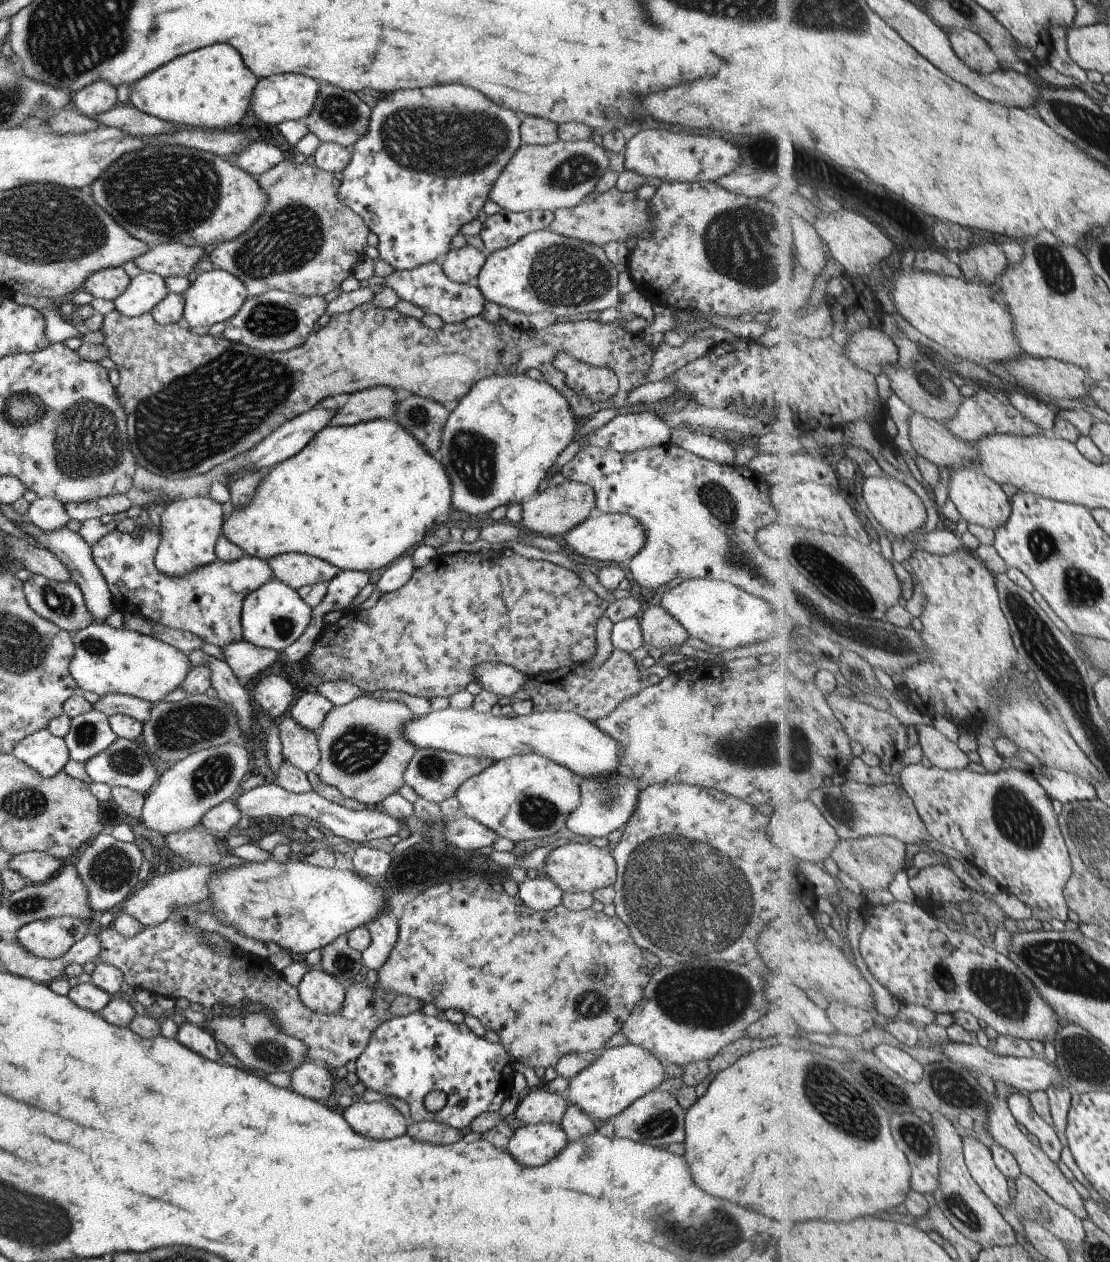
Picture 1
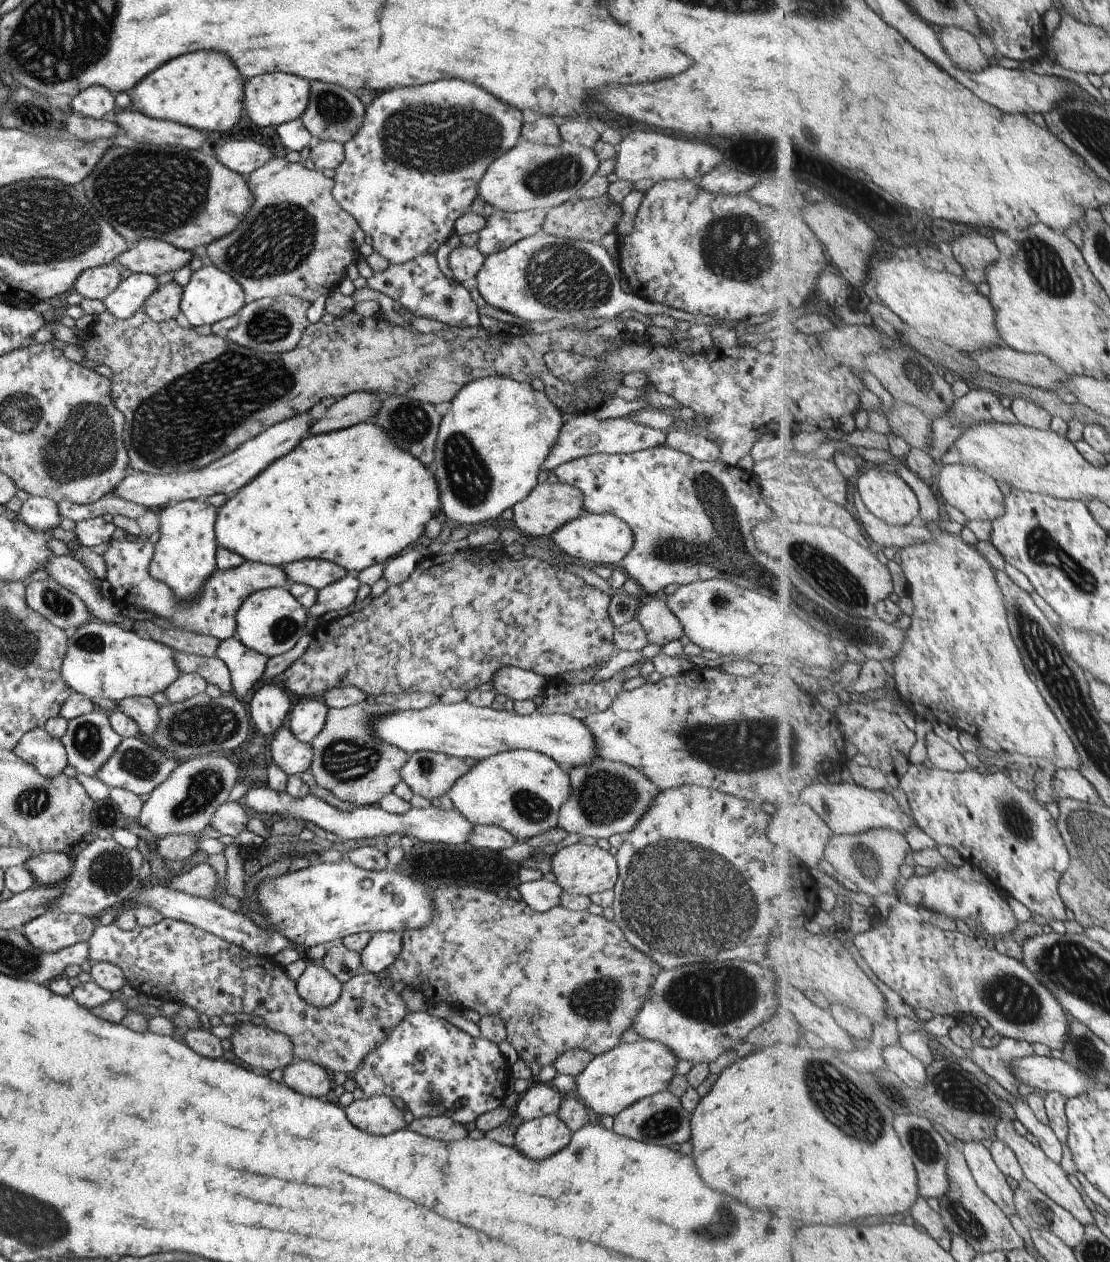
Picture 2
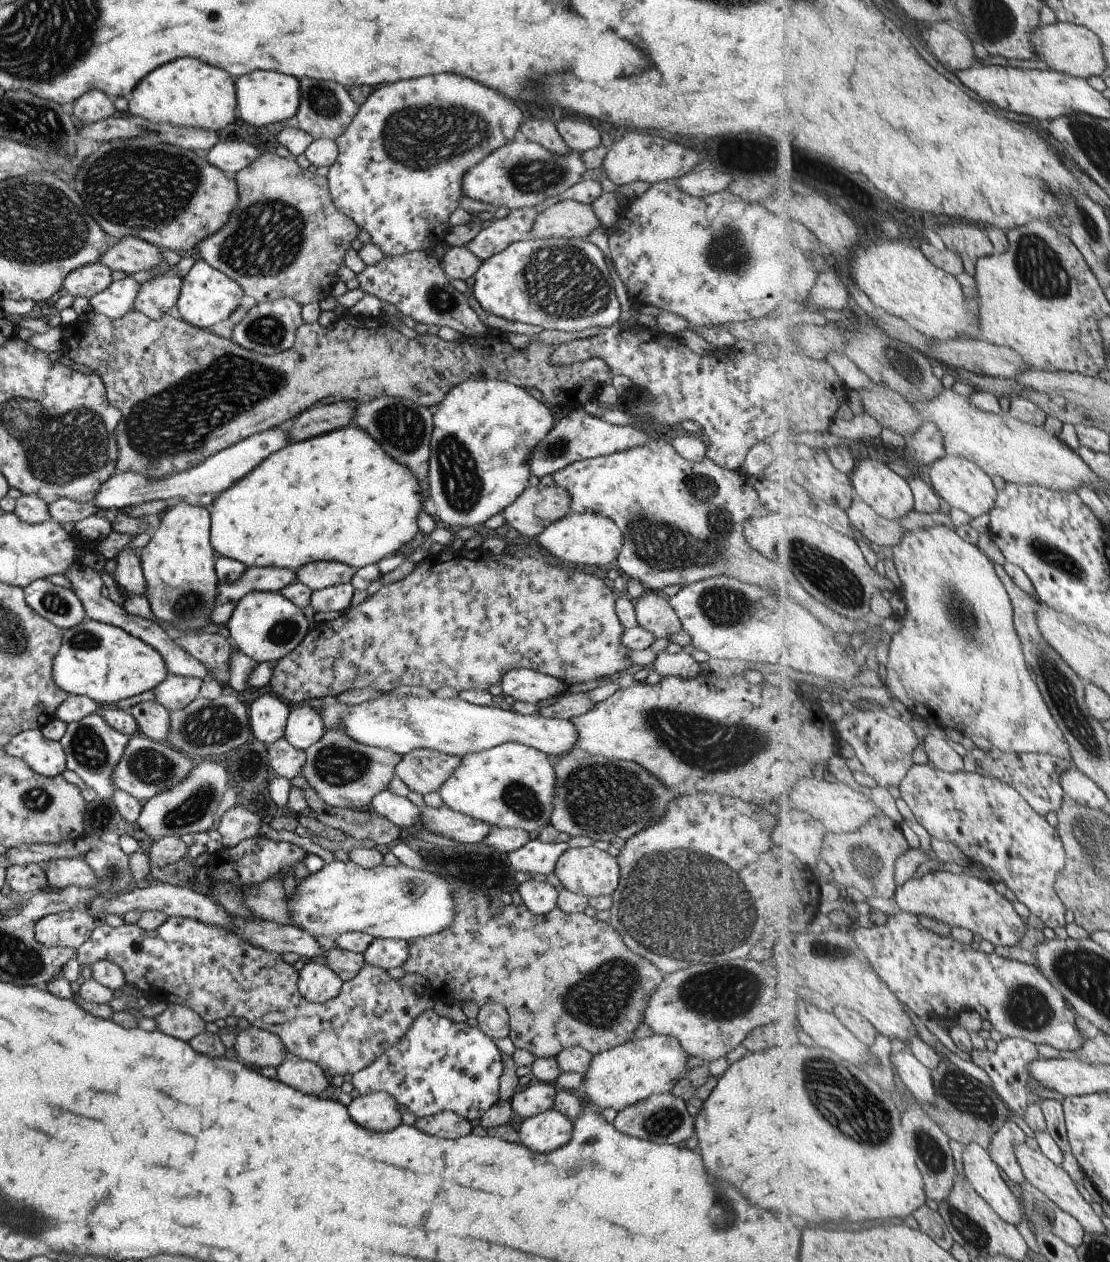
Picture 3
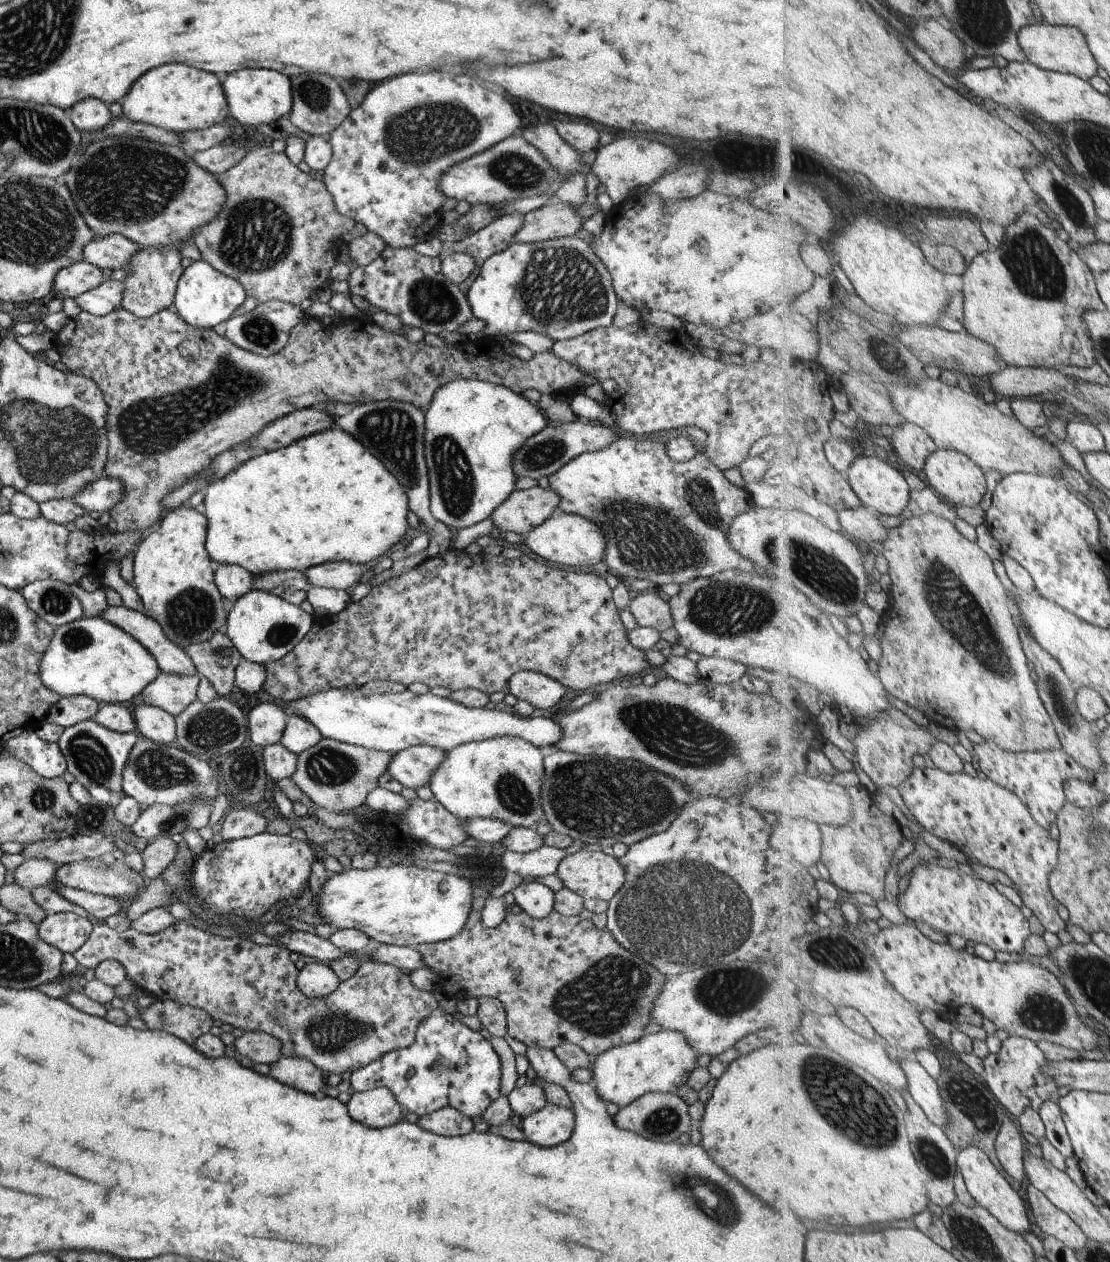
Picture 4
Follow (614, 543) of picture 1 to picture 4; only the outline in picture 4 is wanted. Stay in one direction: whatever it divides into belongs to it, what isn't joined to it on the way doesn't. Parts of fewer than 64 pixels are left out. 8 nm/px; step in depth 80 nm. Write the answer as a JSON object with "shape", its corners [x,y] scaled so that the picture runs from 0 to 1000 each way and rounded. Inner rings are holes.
{"shape":[[[500,405],[493,412],[477,420],[471,428],[472,432],[484,441],[505,448],[536,448],[544,441],[547,429],[532,411],[519,407]]]}

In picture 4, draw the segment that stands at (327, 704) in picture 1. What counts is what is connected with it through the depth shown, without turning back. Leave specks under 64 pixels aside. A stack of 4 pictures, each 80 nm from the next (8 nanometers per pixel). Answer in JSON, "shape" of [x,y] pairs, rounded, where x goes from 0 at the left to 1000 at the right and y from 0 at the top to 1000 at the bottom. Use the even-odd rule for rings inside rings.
{"shape":[[[260,565],[253,585],[250,587],[257,594],[268,598],[280,591],[284,591],[289,584],[289,581],[278,571],[276,571],[275,568],[270,566]]]}

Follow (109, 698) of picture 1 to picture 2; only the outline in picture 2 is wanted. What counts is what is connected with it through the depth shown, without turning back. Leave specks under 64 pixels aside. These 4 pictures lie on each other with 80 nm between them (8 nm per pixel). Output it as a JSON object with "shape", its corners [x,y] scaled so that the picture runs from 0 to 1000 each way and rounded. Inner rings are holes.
{"shape":[[[113,552],[104,555],[104,562],[119,569],[125,576],[126,583],[133,585],[142,573],[143,559],[134,552]]]}

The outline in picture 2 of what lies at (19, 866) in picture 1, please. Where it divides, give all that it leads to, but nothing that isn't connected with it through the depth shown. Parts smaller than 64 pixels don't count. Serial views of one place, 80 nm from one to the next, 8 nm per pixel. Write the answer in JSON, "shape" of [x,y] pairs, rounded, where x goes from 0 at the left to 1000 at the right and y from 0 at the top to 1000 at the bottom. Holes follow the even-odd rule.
{"shape":[[[36,675],[20,683],[35,702],[56,700],[65,690],[64,685],[67,687],[67,683],[64,684],[59,675]]]}

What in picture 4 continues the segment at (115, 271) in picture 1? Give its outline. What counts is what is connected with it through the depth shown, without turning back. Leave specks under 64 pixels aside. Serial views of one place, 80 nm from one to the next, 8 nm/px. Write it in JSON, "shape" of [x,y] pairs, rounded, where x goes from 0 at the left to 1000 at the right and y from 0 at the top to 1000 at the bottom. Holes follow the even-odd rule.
{"shape":[[[75,206],[51,215],[47,228],[54,231],[58,235],[68,235],[88,227],[93,223],[92,214]]]}

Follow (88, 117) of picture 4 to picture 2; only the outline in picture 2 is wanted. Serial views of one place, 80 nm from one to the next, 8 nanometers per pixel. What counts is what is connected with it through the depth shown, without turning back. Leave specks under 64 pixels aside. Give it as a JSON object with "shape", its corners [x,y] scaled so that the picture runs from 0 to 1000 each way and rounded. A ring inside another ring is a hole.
{"shape":[[[84,67],[65,77],[62,87],[85,94],[98,93],[104,88],[103,75],[95,69]]]}

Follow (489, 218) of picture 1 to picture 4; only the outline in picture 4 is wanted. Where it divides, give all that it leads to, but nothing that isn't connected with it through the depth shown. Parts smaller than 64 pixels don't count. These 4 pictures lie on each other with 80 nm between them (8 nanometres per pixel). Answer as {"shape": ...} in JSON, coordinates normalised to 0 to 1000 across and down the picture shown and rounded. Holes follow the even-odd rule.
{"shape":[[[453,170],[408,193],[407,199],[421,200],[430,208],[439,206],[443,201],[457,197],[457,194],[462,191],[465,184],[470,181],[471,177],[472,173],[469,170]]]}

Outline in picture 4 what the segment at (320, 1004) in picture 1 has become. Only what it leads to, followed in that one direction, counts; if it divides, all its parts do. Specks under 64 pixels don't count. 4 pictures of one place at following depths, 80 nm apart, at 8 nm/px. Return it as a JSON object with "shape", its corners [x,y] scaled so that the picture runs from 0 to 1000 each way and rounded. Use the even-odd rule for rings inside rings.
{"shape":[[[276,761],[273,767],[268,769],[266,777],[269,786],[279,792],[298,788],[306,779],[295,764],[284,761]]]}

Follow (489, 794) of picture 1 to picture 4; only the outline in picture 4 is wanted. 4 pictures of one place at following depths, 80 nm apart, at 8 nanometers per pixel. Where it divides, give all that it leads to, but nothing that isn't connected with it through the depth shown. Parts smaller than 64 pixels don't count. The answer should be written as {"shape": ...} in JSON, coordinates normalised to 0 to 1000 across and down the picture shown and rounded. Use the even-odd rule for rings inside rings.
{"shape":[[[448,584],[443,586],[437,586],[436,587],[430,587],[429,589],[417,589],[414,591],[411,591],[410,593],[407,593],[406,594],[401,595],[400,601],[389,613],[386,621],[385,623],[386,624],[386,626],[390,628],[390,633],[394,635],[396,638],[399,638],[399,640],[403,642],[404,644],[406,644],[408,647],[411,647],[414,649],[440,648],[450,650],[451,651],[459,653],[460,655],[481,656],[489,650],[488,639],[486,636],[486,626],[488,624],[489,616],[489,599],[483,591],[480,591],[478,589],[472,587],[468,584]]]}

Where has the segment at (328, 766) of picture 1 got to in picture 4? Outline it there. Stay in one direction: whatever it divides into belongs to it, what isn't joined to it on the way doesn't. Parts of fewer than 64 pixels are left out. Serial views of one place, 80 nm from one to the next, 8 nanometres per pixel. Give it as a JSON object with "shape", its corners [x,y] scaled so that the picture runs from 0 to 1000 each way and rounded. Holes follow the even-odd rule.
{"shape":[[[289,584],[284,591],[270,596],[267,609],[260,616],[279,634],[302,644],[314,644],[328,636],[329,632],[341,623],[341,616],[349,613],[353,598],[349,595],[332,594]]]}

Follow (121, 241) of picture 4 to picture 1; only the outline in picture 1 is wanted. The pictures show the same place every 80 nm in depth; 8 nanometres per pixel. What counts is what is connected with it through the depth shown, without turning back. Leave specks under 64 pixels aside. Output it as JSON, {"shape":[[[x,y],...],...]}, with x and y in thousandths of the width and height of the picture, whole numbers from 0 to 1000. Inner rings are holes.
{"shape":[[[152,193],[134,196],[132,200],[121,204],[120,208],[128,215],[141,216],[147,220],[168,219],[176,212],[181,203],[185,203],[183,196]]]}

